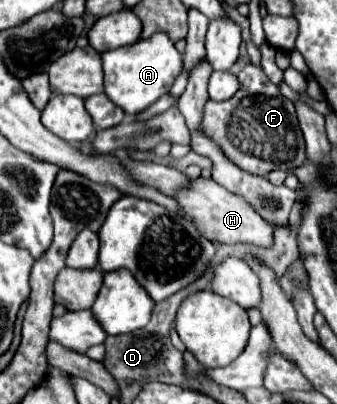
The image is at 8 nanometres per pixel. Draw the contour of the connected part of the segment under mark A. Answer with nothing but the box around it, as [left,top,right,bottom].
[102,34,182,116]

